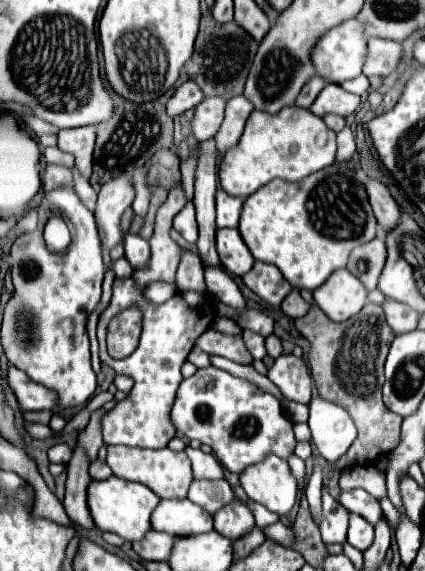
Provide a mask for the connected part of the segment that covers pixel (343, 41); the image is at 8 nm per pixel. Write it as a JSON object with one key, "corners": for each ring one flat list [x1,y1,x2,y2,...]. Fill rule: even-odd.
{"corners":[[347,20,327,30,311,50,311,62,317,76,333,84,359,76,365,60,365,46,367,38,363,34,363,24,357,20]]}

